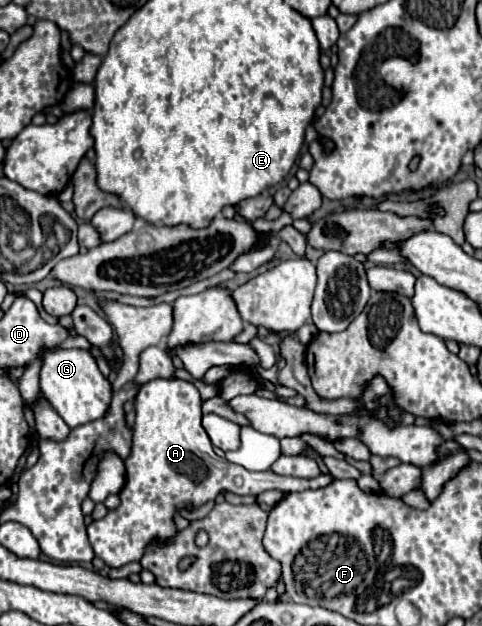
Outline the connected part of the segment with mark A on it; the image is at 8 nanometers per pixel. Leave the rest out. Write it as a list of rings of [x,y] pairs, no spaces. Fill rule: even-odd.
[[[177,377],[171,379],[153,379],[141,385],[141,389],[135,395],[135,425],[133,425],[133,443],[131,443],[131,455],[125,459],[127,479],[125,487],[119,493],[121,505],[115,511],[109,511],[107,517],[93,521],[87,527],[87,535],[91,541],[91,547],[99,559],[107,563],[107,567],[121,567],[131,561],[139,561],[145,553],[145,547],[157,539],[167,541],[175,535],[175,523],[173,515],[177,509],[185,507],[185,503],[193,503],[193,507],[199,507],[211,499],[215,499],[219,493],[235,493],[235,495],[259,495],[267,489],[279,489],[279,491],[305,491],[305,489],[319,489],[333,481],[331,475],[319,475],[315,479],[297,479],[297,477],[281,477],[273,471],[247,471],[241,465],[229,463],[225,457],[219,457],[213,449],[213,443],[207,435],[207,431],[201,425],[203,411],[201,411],[201,395],[197,387],[191,381],[183,381]]]

